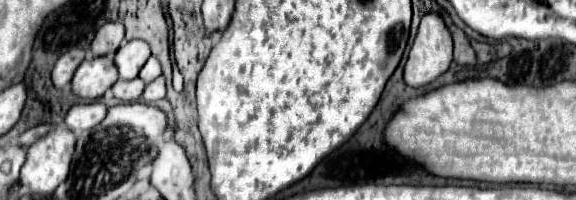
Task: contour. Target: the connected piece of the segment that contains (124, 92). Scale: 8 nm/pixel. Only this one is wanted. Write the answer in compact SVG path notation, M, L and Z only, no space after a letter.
M135 77L135 79L131 79L131 81L119 79L111 89L113 89L113 95L115 95L119 101L131 103L131 101L139 101L139 99L141 99L141 93L143 93L143 89L145 89L145 83L143 83L143 79L139 79L139 77Z

